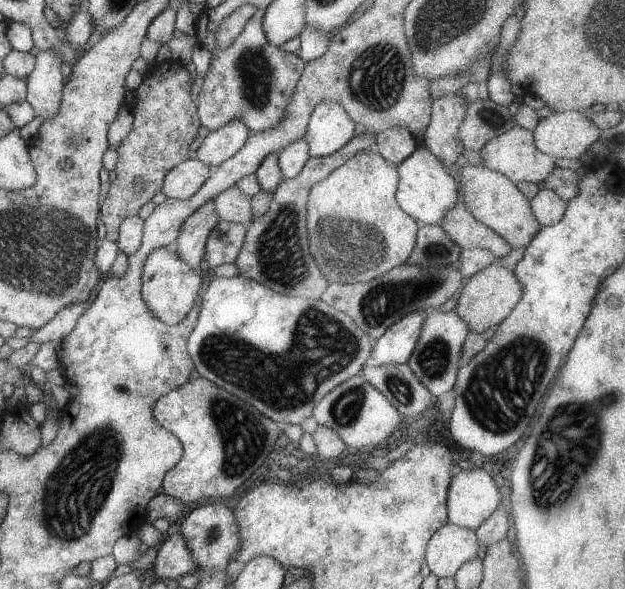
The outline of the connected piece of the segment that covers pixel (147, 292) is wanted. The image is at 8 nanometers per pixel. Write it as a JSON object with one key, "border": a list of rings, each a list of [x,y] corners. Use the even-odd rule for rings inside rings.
{"border":[[[171,247],[152,250],[143,263],[140,276],[140,295],[151,314],[166,325],[177,324],[191,310],[195,296],[202,286],[204,275],[184,263]]]}

